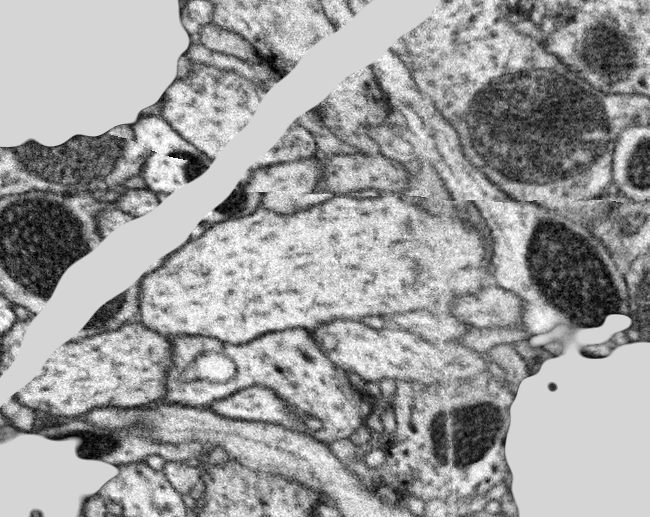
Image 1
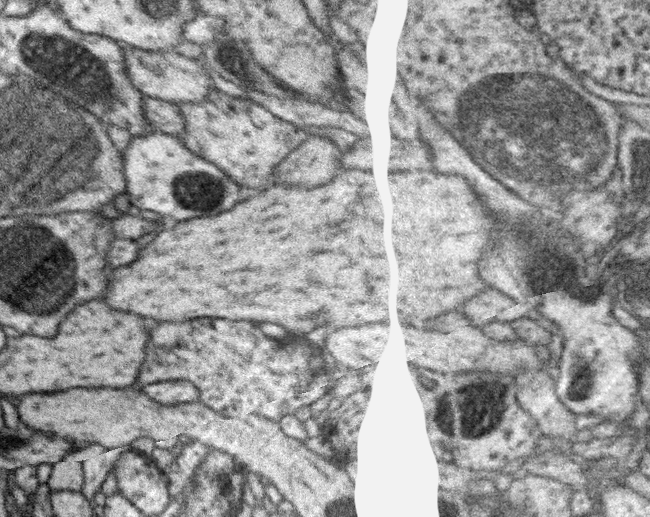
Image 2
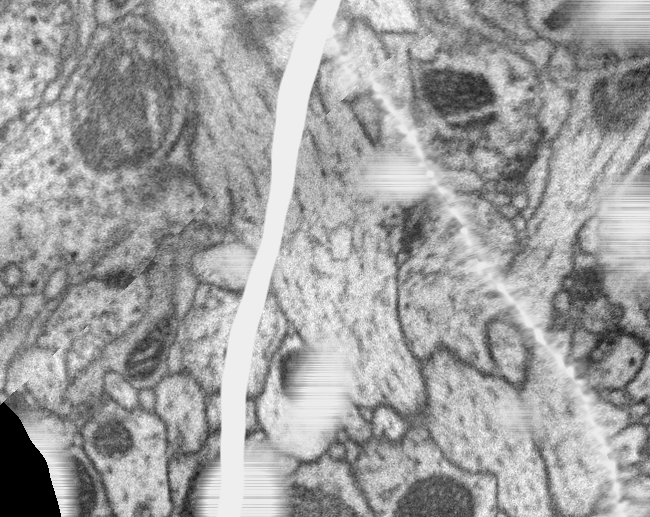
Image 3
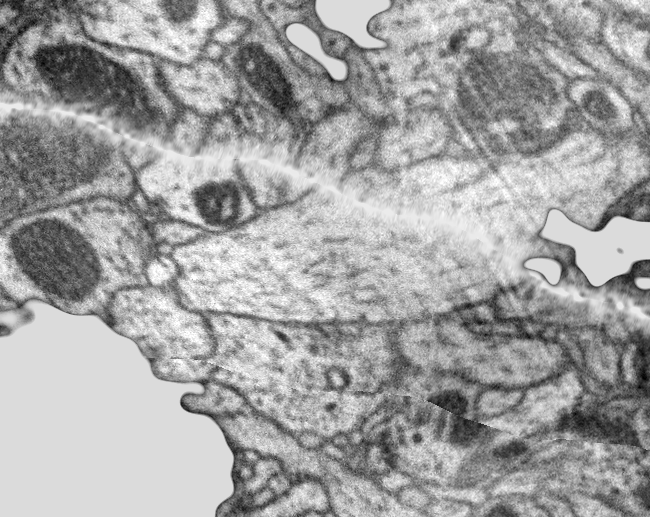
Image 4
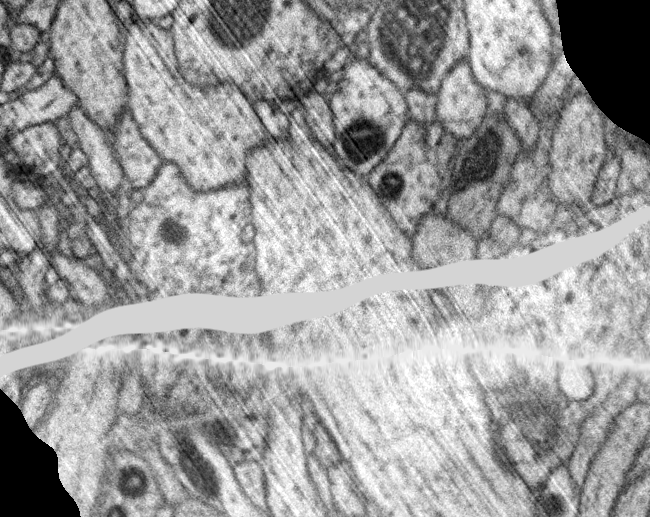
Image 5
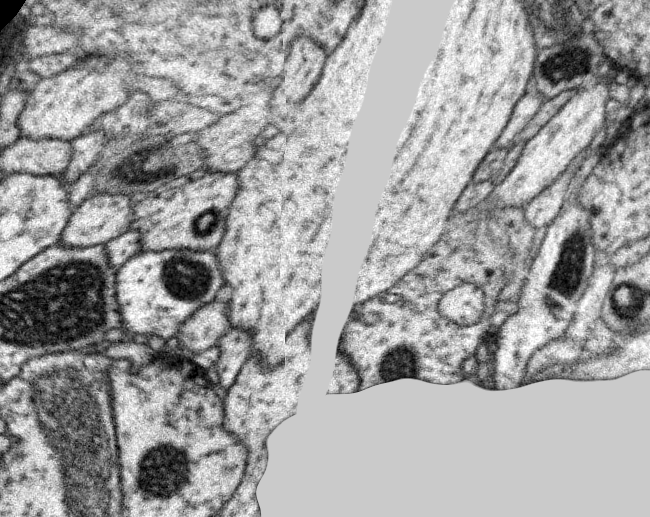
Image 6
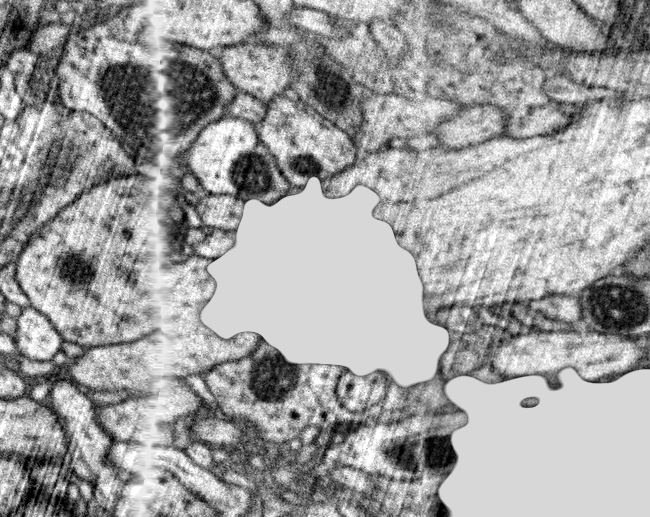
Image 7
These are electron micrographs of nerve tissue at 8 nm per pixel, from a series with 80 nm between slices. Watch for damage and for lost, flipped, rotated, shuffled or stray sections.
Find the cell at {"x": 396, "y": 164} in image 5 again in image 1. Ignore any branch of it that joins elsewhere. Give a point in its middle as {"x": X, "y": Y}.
{"x": 214, "y": 109}

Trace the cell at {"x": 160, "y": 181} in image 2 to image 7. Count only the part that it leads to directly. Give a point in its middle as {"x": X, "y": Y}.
{"x": 226, "y": 159}

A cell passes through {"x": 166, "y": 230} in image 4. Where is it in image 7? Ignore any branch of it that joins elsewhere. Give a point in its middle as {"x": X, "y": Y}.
{"x": 223, "y": 212}

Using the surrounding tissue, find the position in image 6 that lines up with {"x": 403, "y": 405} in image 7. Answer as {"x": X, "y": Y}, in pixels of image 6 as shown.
{"x": 505, "y": 283}

